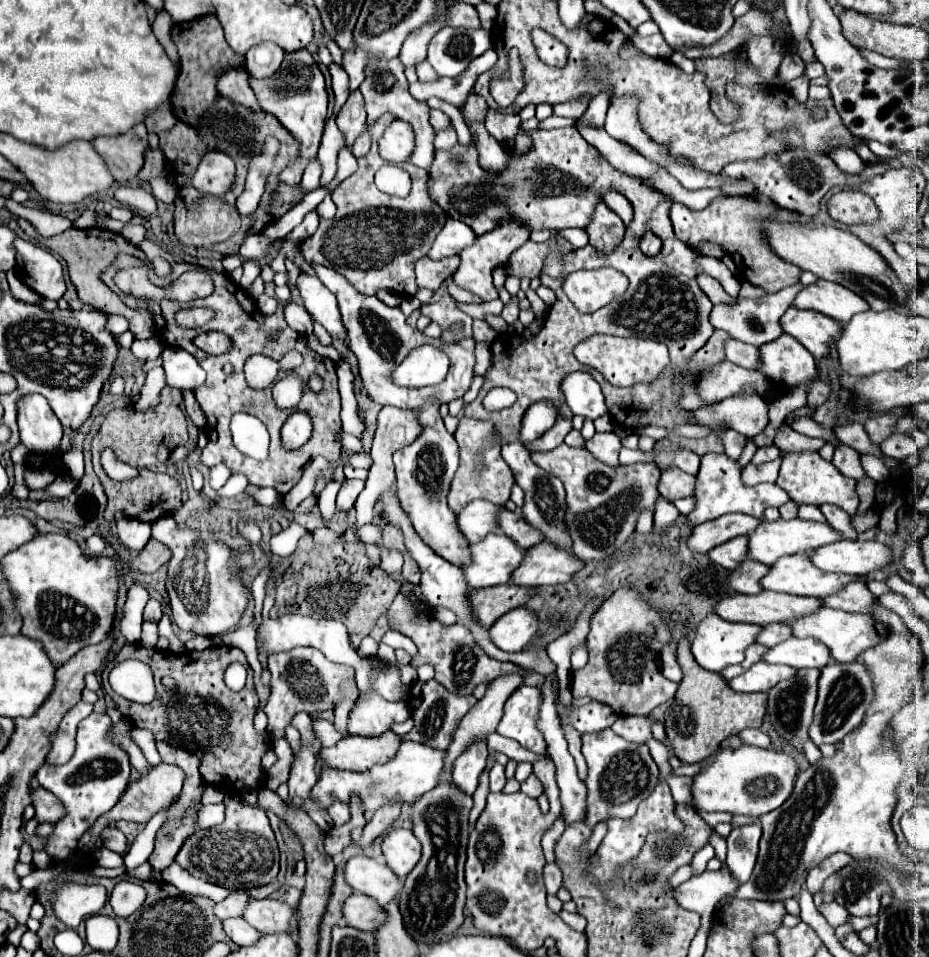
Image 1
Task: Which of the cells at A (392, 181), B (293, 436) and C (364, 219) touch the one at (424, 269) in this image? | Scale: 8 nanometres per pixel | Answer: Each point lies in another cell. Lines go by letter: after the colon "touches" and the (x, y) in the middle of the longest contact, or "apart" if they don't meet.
A: apart
B: apart
C: touches (415, 273)

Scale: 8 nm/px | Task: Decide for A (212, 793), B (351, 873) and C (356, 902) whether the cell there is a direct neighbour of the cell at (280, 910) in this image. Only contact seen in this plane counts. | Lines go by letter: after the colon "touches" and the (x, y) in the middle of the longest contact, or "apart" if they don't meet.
A: apart
B: apart
C: apart

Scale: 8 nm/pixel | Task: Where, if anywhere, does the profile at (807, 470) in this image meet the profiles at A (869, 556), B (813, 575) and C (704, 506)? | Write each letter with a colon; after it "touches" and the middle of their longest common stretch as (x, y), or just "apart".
A: apart
B: apart
C: touches (784, 490)

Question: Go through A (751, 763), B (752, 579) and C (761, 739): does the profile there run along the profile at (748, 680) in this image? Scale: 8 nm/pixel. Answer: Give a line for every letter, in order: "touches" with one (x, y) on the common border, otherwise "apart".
A: apart
B: apart
C: apart

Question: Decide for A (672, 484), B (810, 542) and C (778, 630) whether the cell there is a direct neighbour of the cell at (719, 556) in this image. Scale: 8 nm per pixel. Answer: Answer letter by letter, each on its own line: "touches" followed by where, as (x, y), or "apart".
A: apart
B: touches (748, 546)
C: apart

